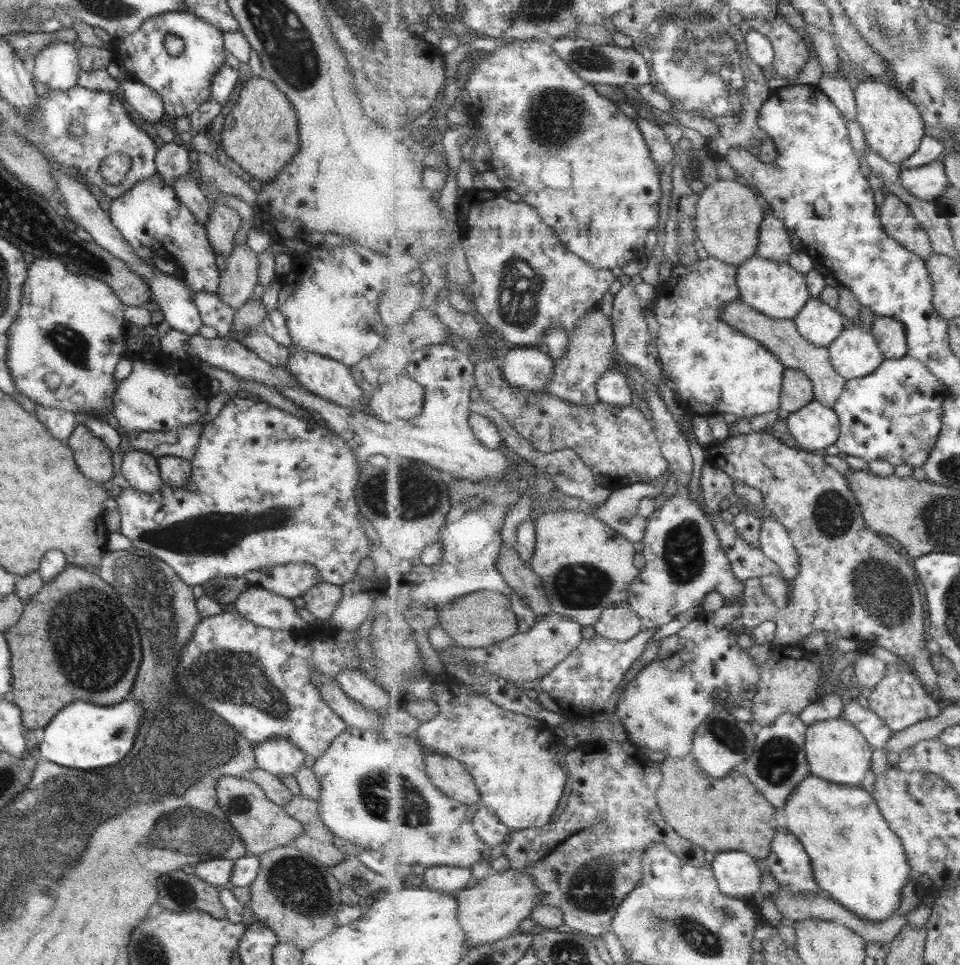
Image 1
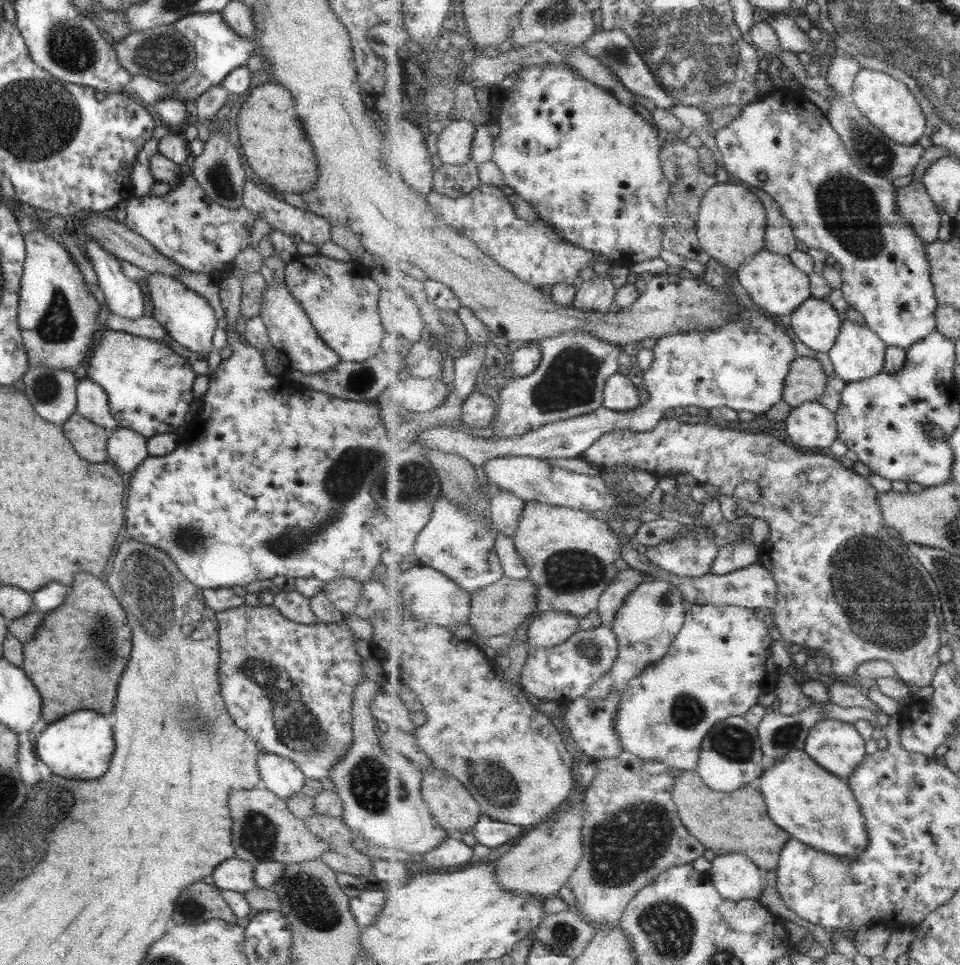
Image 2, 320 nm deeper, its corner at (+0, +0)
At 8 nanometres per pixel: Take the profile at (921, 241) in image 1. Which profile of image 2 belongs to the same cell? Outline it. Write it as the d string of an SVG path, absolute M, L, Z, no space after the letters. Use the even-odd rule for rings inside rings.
M921 179L898 189L897 205L899 214L904 216L925 245L935 243L935 240L939 239L942 213L927 193Z

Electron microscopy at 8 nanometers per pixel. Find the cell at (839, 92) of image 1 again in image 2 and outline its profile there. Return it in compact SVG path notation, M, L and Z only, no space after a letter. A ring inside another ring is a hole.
M836 51L835 57L832 57L827 80L837 93L851 99L854 82L861 69L858 60Z

